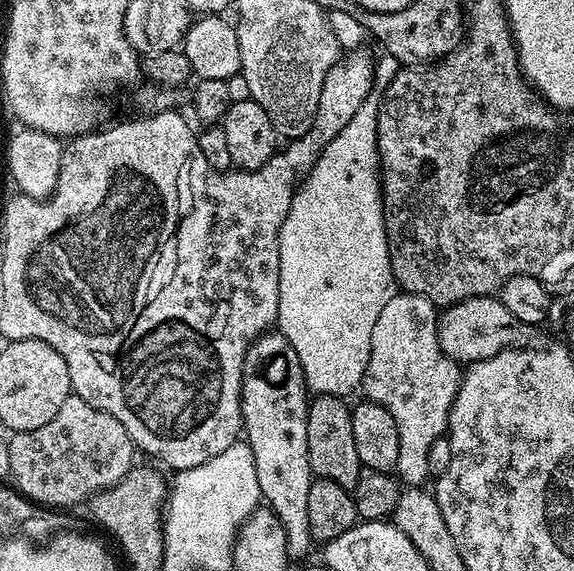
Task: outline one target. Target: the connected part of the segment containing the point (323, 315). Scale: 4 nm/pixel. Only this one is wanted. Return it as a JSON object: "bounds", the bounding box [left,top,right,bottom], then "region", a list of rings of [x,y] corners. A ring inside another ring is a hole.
{"bounds":[277,54,401,397],"region":[[[380,54],[380,59],[375,63],[375,84],[371,87],[369,97],[353,113],[353,121],[325,145],[325,149],[319,154],[319,159],[311,167],[311,171],[298,184],[293,201],[289,205],[289,213],[279,230],[279,317],[277,320],[277,330],[280,335],[285,336],[289,345],[297,353],[301,361],[303,376],[308,388],[315,395],[338,395],[340,397],[350,396],[350,391],[360,386],[363,381],[363,374],[369,365],[371,356],[371,342],[373,341],[373,325],[377,325],[377,316],[381,314],[381,309],[385,309],[385,301],[389,301],[391,296],[396,294],[397,284],[391,272],[391,258],[389,257],[389,245],[387,244],[387,230],[385,229],[385,217],[383,216],[383,188],[379,177],[379,150],[377,149],[377,113],[379,112],[379,100],[383,97],[383,91],[393,81],[395,74],[401,70],[401,64],[397,57],[389,54]]]}

